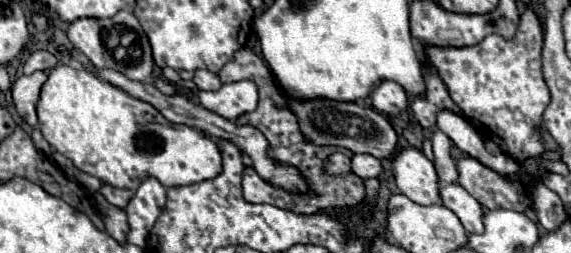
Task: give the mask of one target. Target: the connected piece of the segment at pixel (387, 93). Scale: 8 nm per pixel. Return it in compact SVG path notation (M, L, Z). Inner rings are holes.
M391 80L381 82L375 88L375 92L371 94L371 100L373 100L373 106L379 112L385 112L385 114L391 114L391 116L397 116L399 112L405 112L407 106L409 106L405 90L397 82L391 82Z

